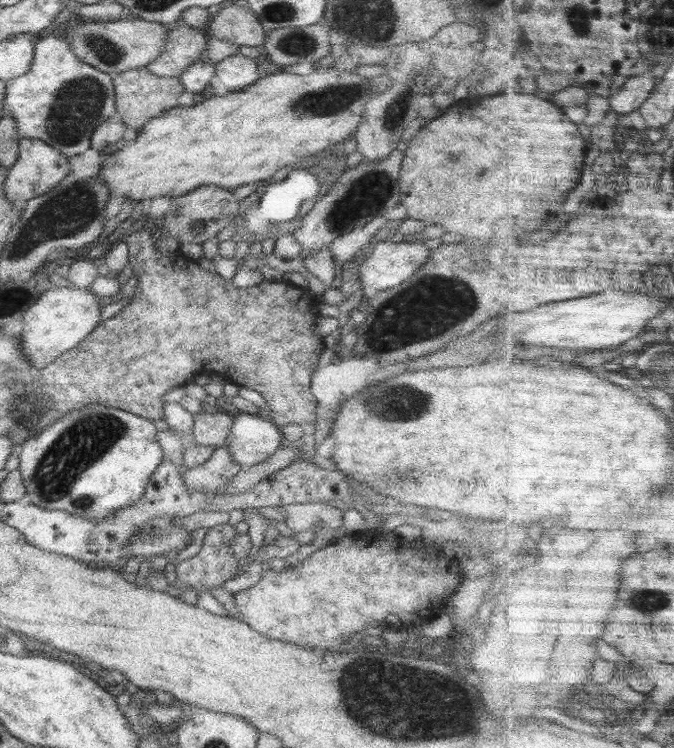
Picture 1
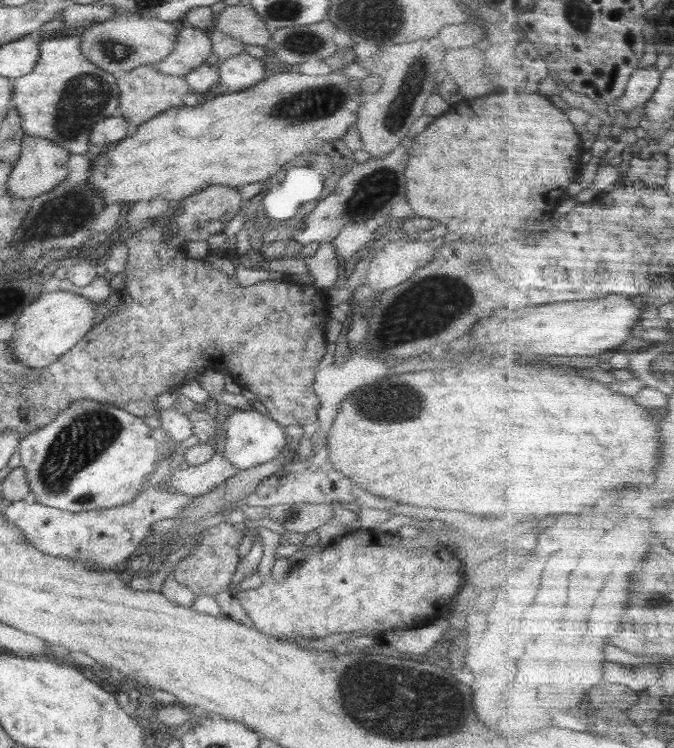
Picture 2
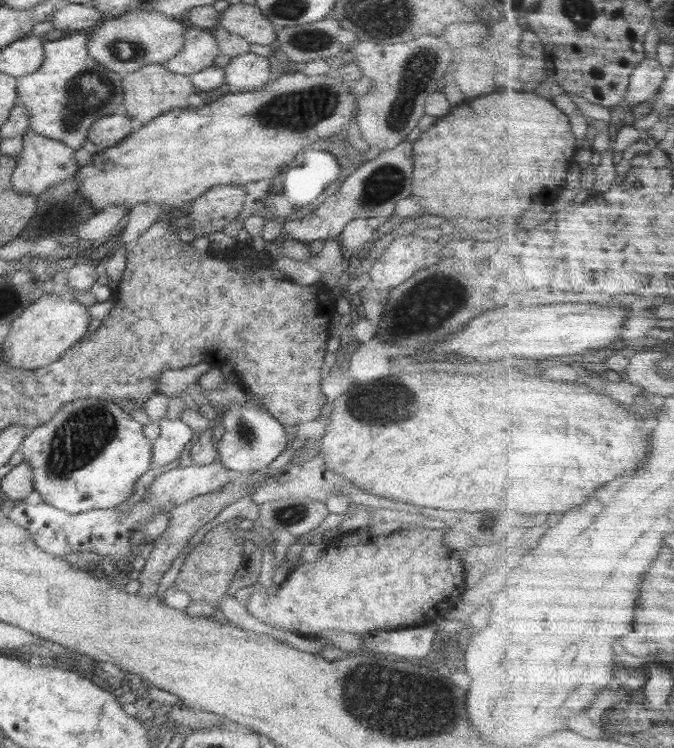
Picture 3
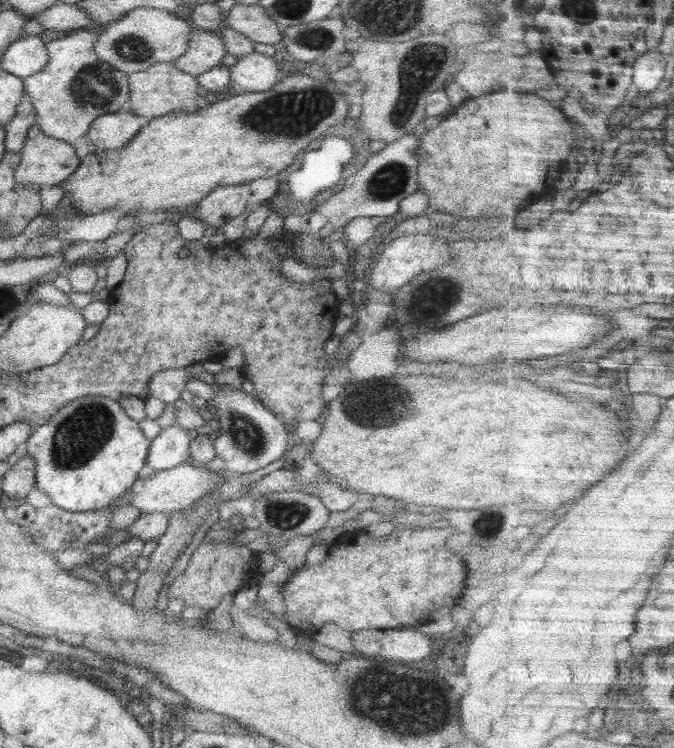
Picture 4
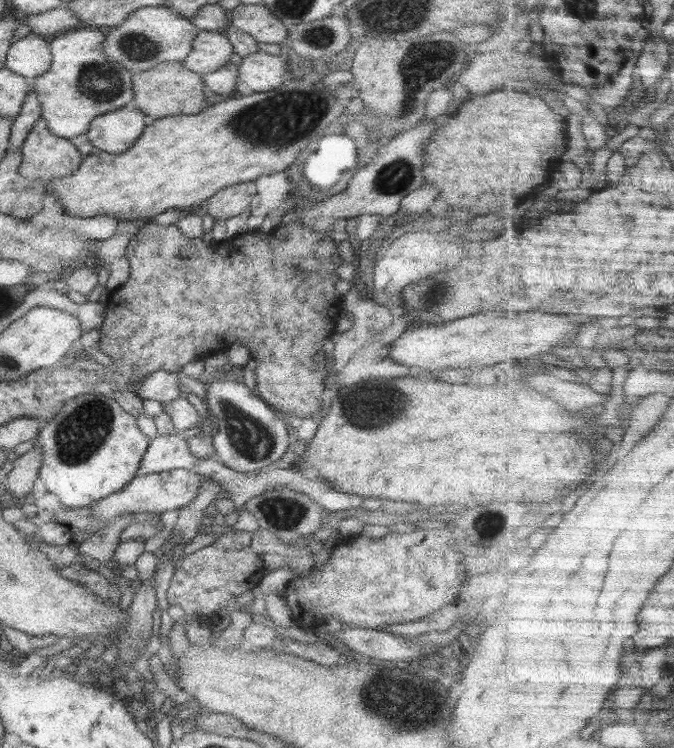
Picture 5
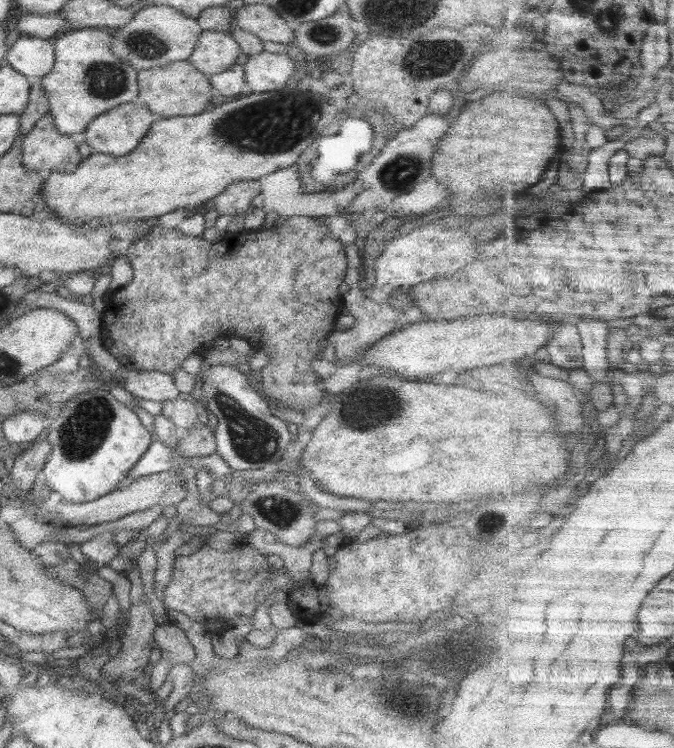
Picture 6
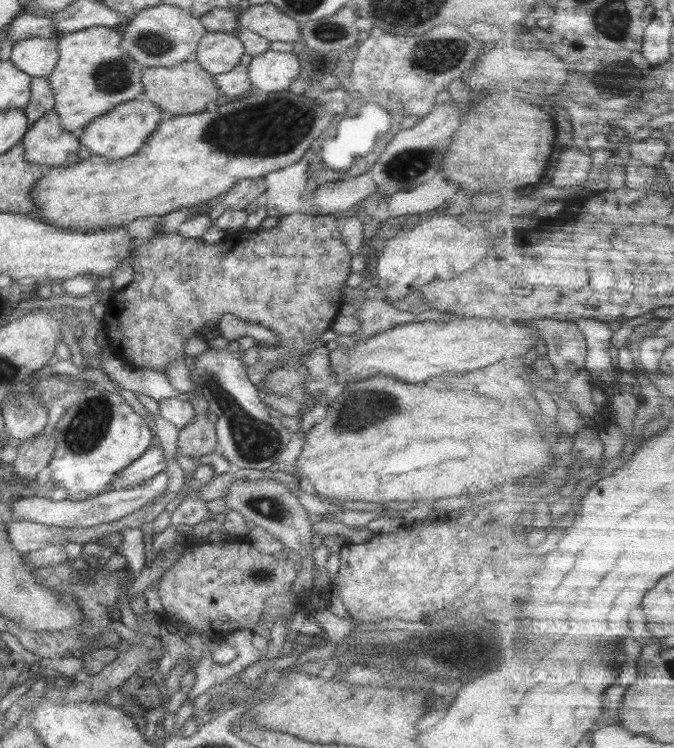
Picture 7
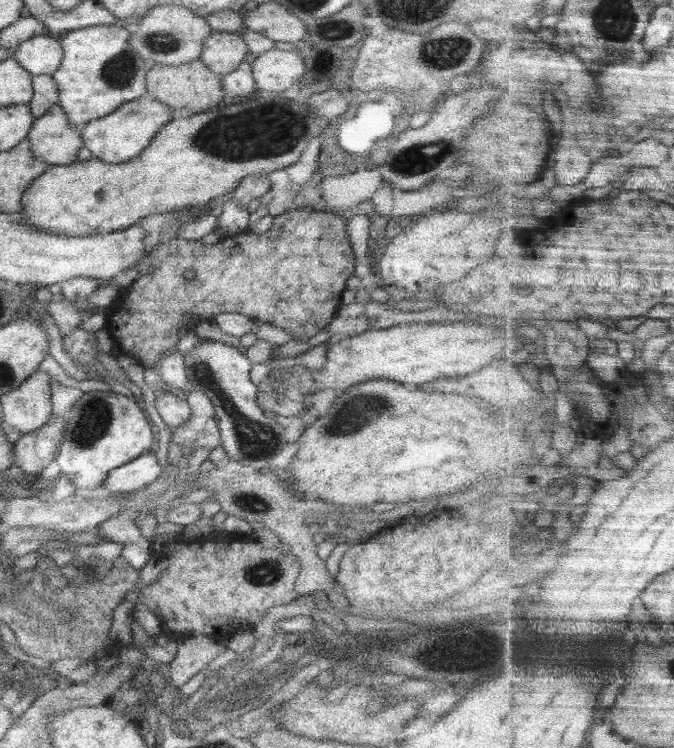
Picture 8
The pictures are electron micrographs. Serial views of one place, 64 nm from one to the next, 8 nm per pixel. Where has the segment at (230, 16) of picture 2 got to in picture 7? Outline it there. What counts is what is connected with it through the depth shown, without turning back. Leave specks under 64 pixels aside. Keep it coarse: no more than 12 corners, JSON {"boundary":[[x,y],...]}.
{"boundary":[[270,2],[237,14],[268,42],[296,44],[299,24]]}

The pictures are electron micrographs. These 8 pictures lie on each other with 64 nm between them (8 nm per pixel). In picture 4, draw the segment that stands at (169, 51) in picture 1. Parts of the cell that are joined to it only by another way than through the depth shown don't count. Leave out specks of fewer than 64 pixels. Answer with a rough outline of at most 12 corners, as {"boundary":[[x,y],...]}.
{"boundary":[[193,26],[174,68],[198,76],[222,66],[217,32]]}

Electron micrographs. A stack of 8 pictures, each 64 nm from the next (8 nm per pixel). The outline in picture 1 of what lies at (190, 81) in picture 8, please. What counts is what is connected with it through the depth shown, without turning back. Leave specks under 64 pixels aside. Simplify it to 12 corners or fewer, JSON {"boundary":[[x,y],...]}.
{"boundary":[[146,67],[113,77],[114,106],[140,132],[178,107],[179,77]]}

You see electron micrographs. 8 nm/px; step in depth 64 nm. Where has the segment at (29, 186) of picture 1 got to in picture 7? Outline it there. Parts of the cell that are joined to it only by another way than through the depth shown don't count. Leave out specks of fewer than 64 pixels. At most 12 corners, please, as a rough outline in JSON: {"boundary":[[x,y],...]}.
{"boundary":[[54,109],[23,136],[28,164],[45,170],[82,161],[81,142]]}

